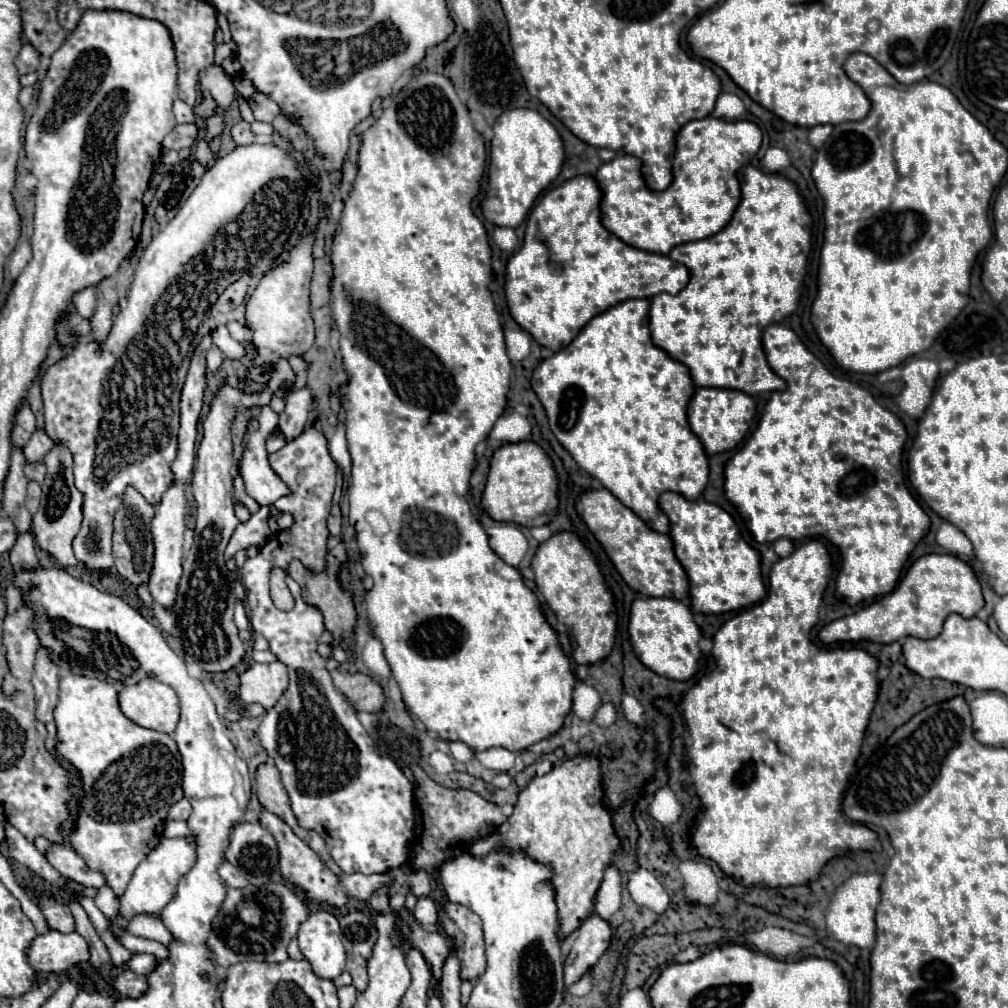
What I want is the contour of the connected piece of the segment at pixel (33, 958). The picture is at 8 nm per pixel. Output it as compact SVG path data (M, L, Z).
M49 931L37 935L27 949L29 965L35 971L67 971L89 959L87 943L79 933Z

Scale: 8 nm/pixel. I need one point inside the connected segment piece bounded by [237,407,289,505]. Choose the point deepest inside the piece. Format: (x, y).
(262, 484)

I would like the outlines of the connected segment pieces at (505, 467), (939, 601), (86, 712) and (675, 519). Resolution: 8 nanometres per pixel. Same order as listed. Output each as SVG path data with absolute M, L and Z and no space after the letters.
M531 441L501 445L489 461L481 507L495 521L515 523L521 527L545 525L557 509L557 475L543 449Z
M923 555L907 569L905 577L889 595L861 609L859 613L841 617L825 625L817 637L823 645L861 641L887 645L901 641L903 637L933 639L941 633L943 621L947 619L949 613L973 617L981 607L983 607L981 585L967 563L963 563L955 555Z
M67 675L61 679L59 705L55 707L57 745L55 751L61 759L73 765L81 779L83 797L79 801L79 817L69 843L75 853L85 859L89 869L99 871L117 897L123 895L135 867L159 843L165 827L167 813L173 803L183 797L181 791L181 757L171 735L143 729L127 719L117 703L117 689L113 685L89 679L83 675Z
M663 493L659 497L659 507L671 521L671 537L673 537L673 547L679 563L687 571L689 577L689 601L693 613L705 613L705 615L719 615L719 613L729 613L729 611L739 611L743 607L755 605L765 597L765 587L761 581L761 569L759 569L759 553L749 547L739 533L737 523L733 517L723 511L721 507L705 501L687 501L679 493Z

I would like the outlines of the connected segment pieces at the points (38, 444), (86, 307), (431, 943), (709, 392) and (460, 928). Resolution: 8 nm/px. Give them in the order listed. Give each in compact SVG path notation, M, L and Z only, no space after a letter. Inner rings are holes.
M35 431L23 449L23 455L27 463L39 463L45 459L45 455L53 449L53 441L45 435L45 431Z
M99 284L93 285L73 295L73 305L75 305L75 309L77 309L77 313L81 317L87 317L89 319L93 315L97 303L98 287Z
M413 917L409 919L409 927L411 927L411 937L413 937L415 947L423 953L423 957L429 963L435 979L439 981L441 979L441 967L443 967L443 963L447 959L447 953L451 953L447 937L443 937L441 933L425 931L423 927L419 927L413 921Z
M697 389L689 403L689 427L699 437L707 455L723 453L745 437L749 431L749 423L755 415L755 399L747 393L733 389Z
M447 901L439 923L445 925L443 931L455 945L455 953L459 953L463 965L461 979L475 981L485 971L485 945L479 915L459 903Z

